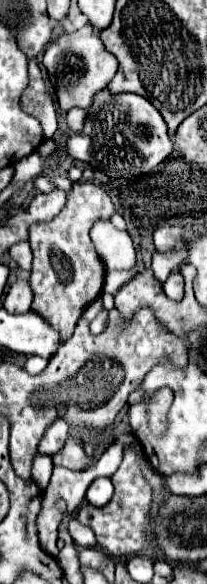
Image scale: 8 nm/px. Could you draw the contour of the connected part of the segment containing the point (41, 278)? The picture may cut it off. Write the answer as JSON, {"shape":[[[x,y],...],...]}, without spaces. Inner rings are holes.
{"shape":[[[73,183],[67,199],[69,203],[65,203],[57,217],[45,223],[33,223],[29,227],[29,243],[33,249],[33,271],[29,283],[35,293],[31,309],[47,319],[47,323],[53,323],[63,341],[73,335],[73,329],[81,319],[85,307],[101,295],[105,265],[95,251],[89,231],[97,221],[111,219],[115,213],[109,195],[93,183]],[[75,197],[77,205],[73,203]],[[61,253],[65,257],[61,257]]]}

